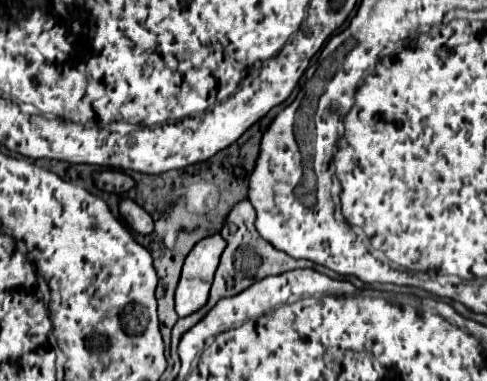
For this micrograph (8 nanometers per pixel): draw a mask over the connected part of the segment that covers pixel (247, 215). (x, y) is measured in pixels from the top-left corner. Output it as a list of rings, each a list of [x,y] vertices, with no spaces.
[[[248,200],[236,204],[234,210],[228,214],[228,218],[224,222],[224,228],[220,232],[224,236],[224,240],[228,242],[228,246],[226,246],[222,258],[220,258],[220,264],[218,264],[218,270],[216,270],[216,276],[214,276],[214,284],[212,284],[212,290],[210,290],[210,298],[200,308],[200,312],[208,312],[220,298],[234,296],[234,294],[246,290],[248,286],[252,286],[256,280],[262,280],[266,276],[282,274],[282,272],[288,272],[288,270],[294,270],[294,268],[314,268],[312,262],[300,262],[300,260],[288,258],[288,254],[276,250],[272,244],[268,244],[264,238],[260,238],[254,222],[256,222],[256,212],[254,212],[254,208]]]

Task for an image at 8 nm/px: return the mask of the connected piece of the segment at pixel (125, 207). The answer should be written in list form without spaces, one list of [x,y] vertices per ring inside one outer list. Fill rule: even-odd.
[[[122,198],[120,204],[118,204],[118,210],[120,210],[120,218],[132,230],[136,230],[140,234],[150,234],[152,232],[152,216],[142,206],[138,206],[134,200]]]

